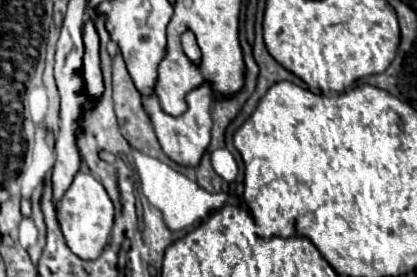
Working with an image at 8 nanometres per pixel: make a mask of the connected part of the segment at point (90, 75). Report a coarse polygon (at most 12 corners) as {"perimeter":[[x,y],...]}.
{"perimeter":[[93,20],[85,24],[85,92],[99,98],[99,36]]}

